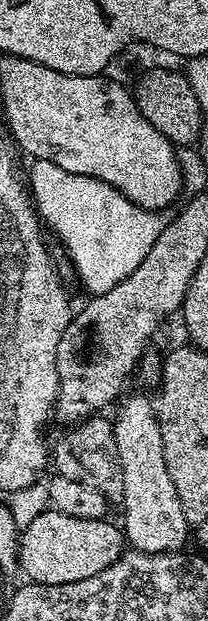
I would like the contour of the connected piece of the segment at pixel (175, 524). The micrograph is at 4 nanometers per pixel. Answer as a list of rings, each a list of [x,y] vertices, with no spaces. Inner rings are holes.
[[[127,396],[116,405],[117,416],[113,420],[115,446],[119,450],[119,462],[123,466],[125,538],[128,547],[138,552],[176,553],[184,549],[181,547],[184,546],[185,539],[191,536],[191,525],[187,518],[183,518],[179,494],[175,494],[171,474],[167,474],[155,404],[145,396]]]

